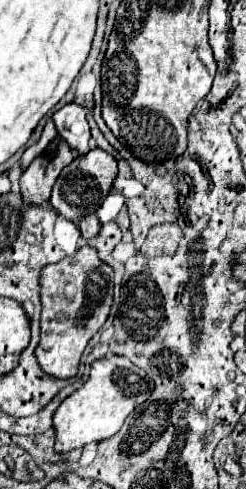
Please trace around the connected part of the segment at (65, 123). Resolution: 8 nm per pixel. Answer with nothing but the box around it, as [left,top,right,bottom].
[53,104,89,156]

